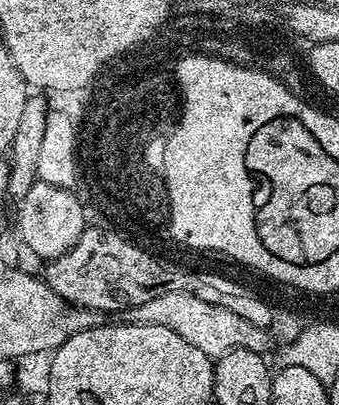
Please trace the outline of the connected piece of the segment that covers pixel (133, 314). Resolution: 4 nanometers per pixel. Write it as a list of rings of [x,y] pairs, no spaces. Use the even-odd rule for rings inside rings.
[[[164,288],[163,293],[154,299],[131,306],[126,310],[125,317],[133,325],[165,327],[169,331],[174,331],[176,335],[181,335],[181,339],[185,339],[185,343],[193,343],[197,351],[205,351],[205,355],[212,359],[224,357],[234,349],[263,353],[269,336],[268,330],[253,327],[253,323],[241,319],[241,315],[225,311],[225,307],[217,307],[217,303],[197,299],[197,295],[189,295],[189,291],[169,291]]]

